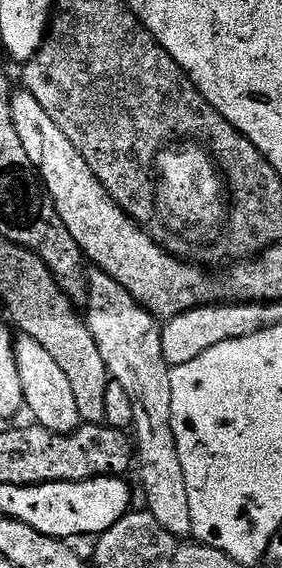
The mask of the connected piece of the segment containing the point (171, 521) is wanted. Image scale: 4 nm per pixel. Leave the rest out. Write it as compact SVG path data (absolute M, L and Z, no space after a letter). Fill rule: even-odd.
M97 268L88 274L88 293L84 299L84 321L92 332L92 340L96 340L96 348L100 348L100 356L106 365L106 372L113 381L128 392L132 400L134 424L132 434L136 440L136 472L142 477L142 490L146 493L145 509L169 534L185 539L192 531L192 508L188 508L188 484L184 480L184 468L180 464L180 456L176 448L176 436L172 432L172 386L170 371L172 367L164 360L164 352L160 348L162 326L159 319L153 318L139 302L136 301L116 280Z

